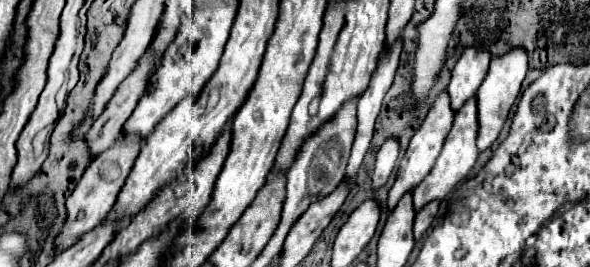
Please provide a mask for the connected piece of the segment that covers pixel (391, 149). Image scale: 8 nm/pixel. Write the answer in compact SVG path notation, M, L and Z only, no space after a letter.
M388 139L376 155L376 167L374 167L374 173L372 173L372 187L374 189L382 187L388 181L394 165L396 165L396 159L398 159L398 141Z

